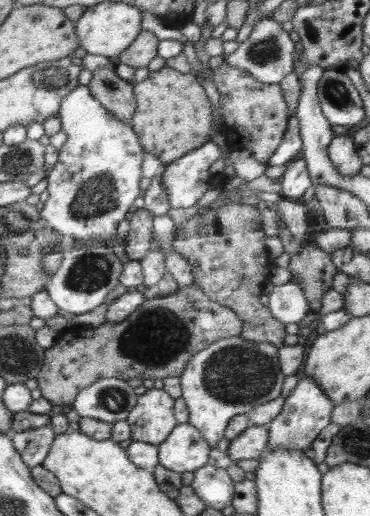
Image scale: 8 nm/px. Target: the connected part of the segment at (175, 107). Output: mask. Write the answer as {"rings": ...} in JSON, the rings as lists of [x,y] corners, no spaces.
{"rings":[[[164,67],[152,71],[146,80],[135,83],[133,92],[137,102],[131,126],[138,130],[146,153],[157,156],[164,165],[172,163],[192,150],[200,149],[210,140],[210,102],[198,80],[190,73]]]}

